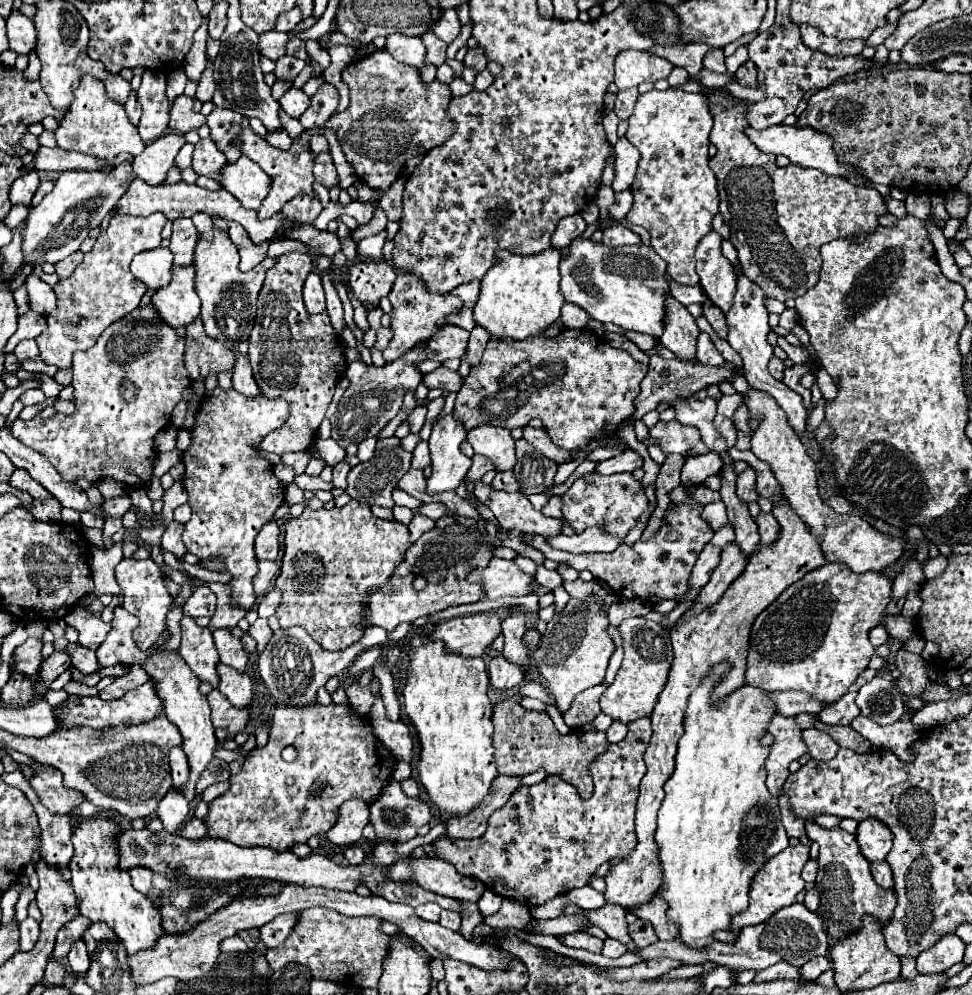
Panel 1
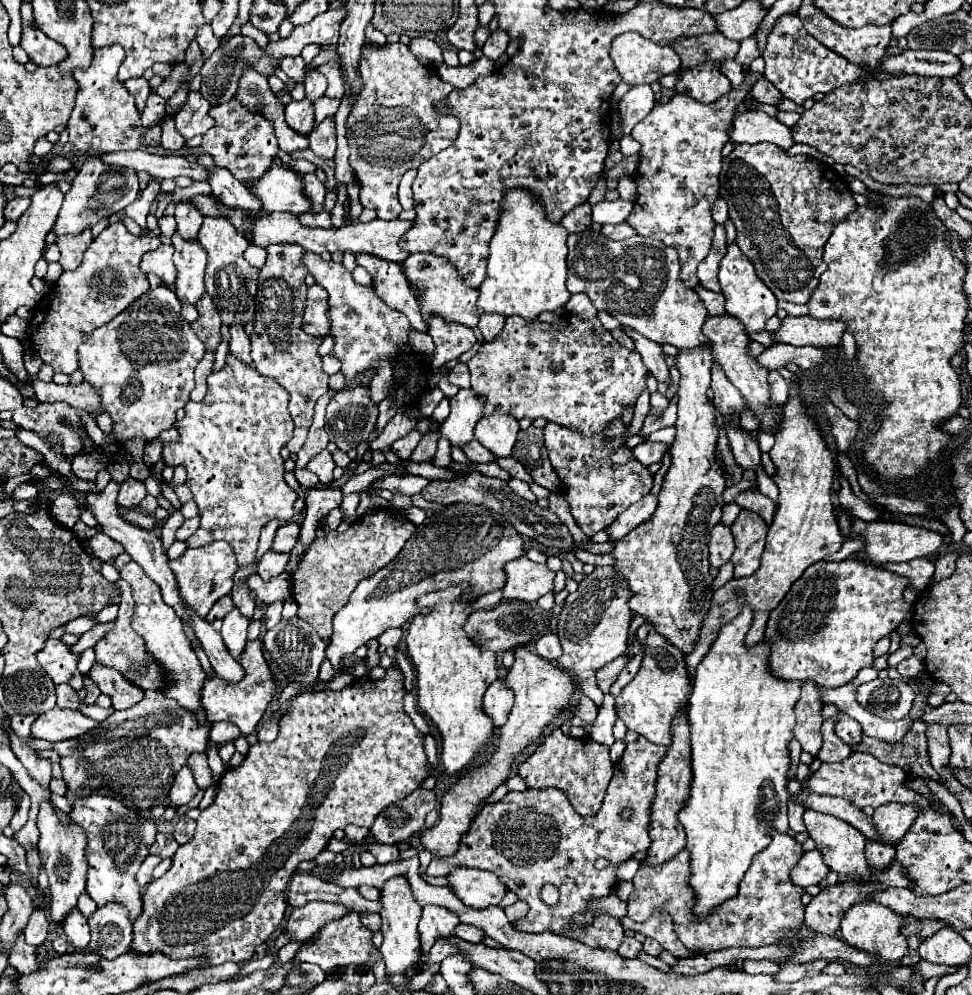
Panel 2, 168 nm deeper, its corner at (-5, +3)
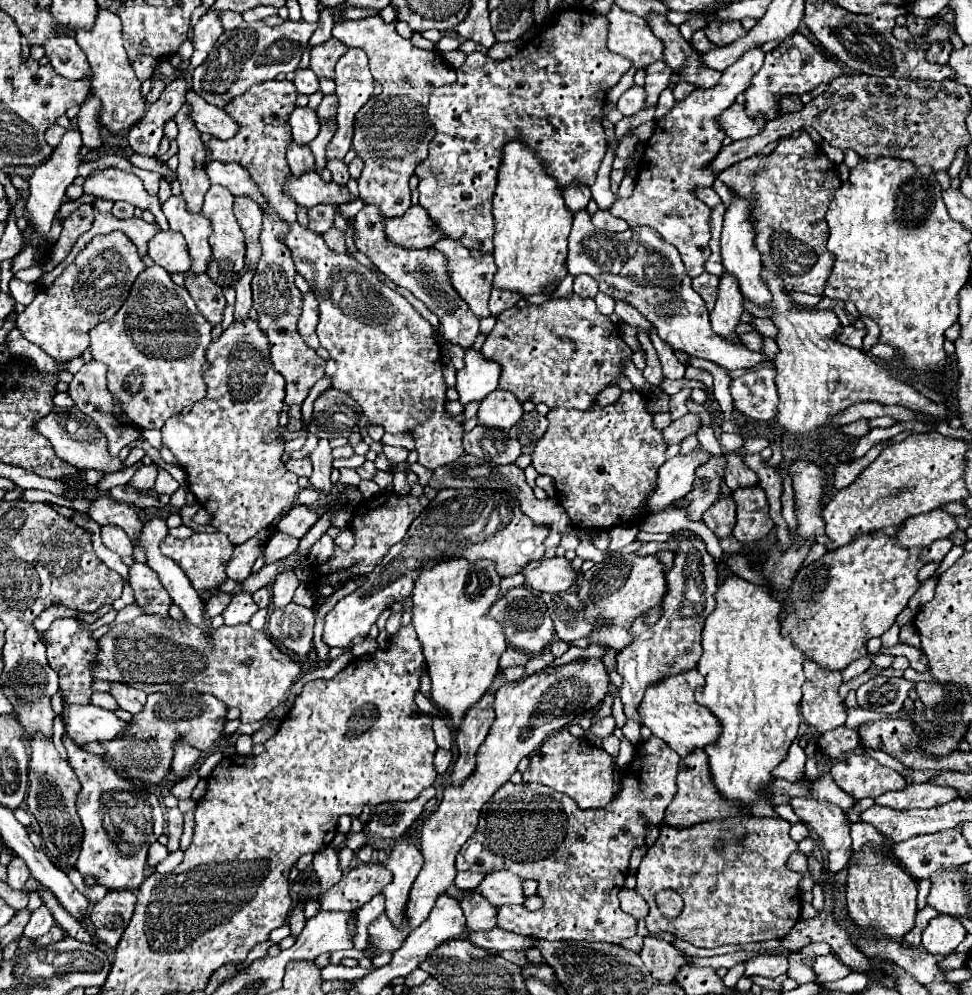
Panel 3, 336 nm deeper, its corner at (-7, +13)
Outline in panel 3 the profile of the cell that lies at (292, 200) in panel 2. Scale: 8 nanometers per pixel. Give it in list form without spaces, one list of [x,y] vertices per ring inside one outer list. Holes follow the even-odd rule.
[[[308,171],[302,175],[288,173],[288,181],[284,181],[284,193],[296,201],[296,205],[302,205],[306,209],[312,209],[320,203],[348,203],[352,201],[352,195],[346,187],[338,187],[334,181],[324,183],[322,177],[316,171]]]

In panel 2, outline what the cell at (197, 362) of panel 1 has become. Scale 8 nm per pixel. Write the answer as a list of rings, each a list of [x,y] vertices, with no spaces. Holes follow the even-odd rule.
[[[204,293],[198,299],[196,309],[198,309],[198,319],[192,323],[192,331],[198,335],[200,341],[204,341],[206,349],[216,349],[220,343],[222,321],[220,321],[220,315],[208,293]]]

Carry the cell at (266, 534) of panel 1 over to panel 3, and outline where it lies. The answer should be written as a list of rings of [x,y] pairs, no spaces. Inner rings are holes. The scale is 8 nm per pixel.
[[[294,505],[276,525],[276,529],[280,533],[286,533],[286,535],[292,535],[296,539],[302,539],[308,529],[316,523],[318,519],[318,513],[306,505]]]

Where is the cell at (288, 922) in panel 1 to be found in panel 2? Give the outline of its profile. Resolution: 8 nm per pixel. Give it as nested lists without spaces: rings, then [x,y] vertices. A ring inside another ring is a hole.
[[[310,901],[292,911],[286,925],[286,933],[292,935],[292,941],[308,941],[314,933],[320,931],[320,927],[324,927],[330,921],[342,919],[342,915],[348,913],[350,909],[340,903]]]

